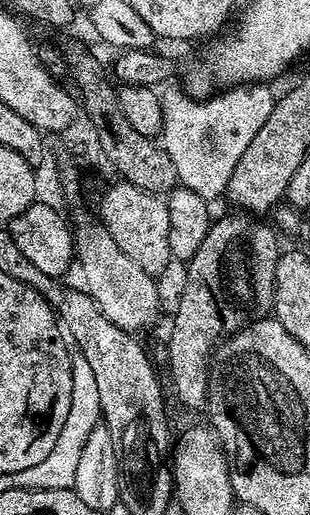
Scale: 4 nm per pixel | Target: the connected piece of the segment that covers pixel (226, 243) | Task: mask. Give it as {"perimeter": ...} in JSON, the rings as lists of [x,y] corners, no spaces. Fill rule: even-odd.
{"perimeter":[[[229,211],[226,217],[221,217],[210,224],[207,231],[207,239],[203,239],[199,251],[195,251],[195,255],[186,264],[187,283],[185,288],[178,295],[175,308],[173,310],[173,326],[169,329],[169,373],[173,376],[173,389],[177,392],[177,401],[185,409],[201,409],[204,410],[207,405],[209,396],[209,362],[218,345],[222,344],[226,339],[233,336],[242,329],[244,325],[249,325],[253,321],[260,321],[262,317],[270,316],[273,308],[273,296],[275,295],[275,263],[281,258],[282,250],[277,249],[277,237],[279,233],[276,228],[268,220],[262,219],[257,215],[250,215],[244,211]]]}

